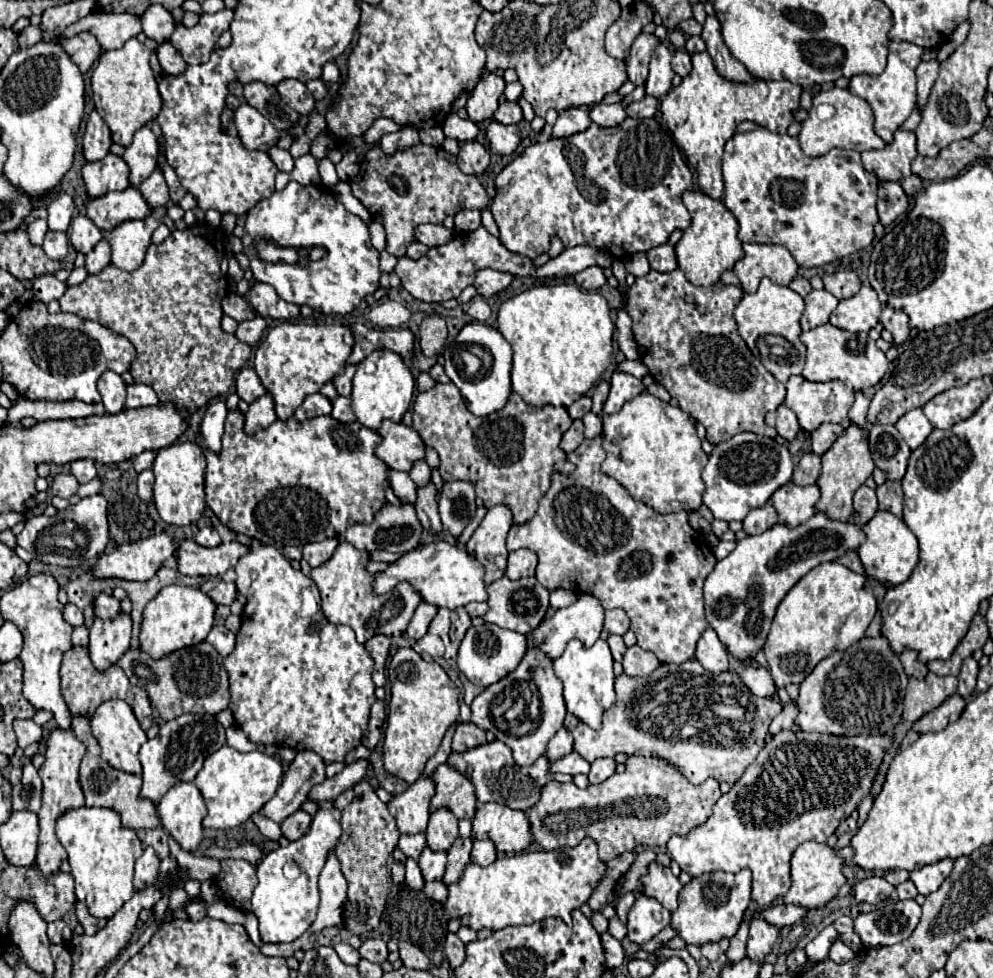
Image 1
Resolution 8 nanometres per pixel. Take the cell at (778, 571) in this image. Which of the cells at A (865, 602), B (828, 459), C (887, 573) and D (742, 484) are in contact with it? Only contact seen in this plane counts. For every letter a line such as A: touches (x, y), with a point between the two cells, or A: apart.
A: touches (787, 592)
B: touches (832, 518)
C: touches (864, 538)
D: apart

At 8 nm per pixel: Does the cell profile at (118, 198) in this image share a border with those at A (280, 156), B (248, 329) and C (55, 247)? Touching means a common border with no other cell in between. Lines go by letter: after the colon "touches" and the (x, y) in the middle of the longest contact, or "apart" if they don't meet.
A: apart
B: apart
C: apart

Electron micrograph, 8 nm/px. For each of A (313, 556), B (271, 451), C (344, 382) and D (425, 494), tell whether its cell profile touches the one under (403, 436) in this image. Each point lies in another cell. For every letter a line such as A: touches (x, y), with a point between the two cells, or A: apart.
A: apart
B: touches (375, 449)
C: apart
D: apart

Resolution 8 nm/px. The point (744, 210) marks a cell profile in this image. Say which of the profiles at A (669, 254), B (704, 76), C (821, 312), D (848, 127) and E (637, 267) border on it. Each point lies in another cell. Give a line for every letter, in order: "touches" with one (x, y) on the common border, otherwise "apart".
A: apart
B: touches (721, 165)
C: apart
D: touches (826, 152)
E: apart

